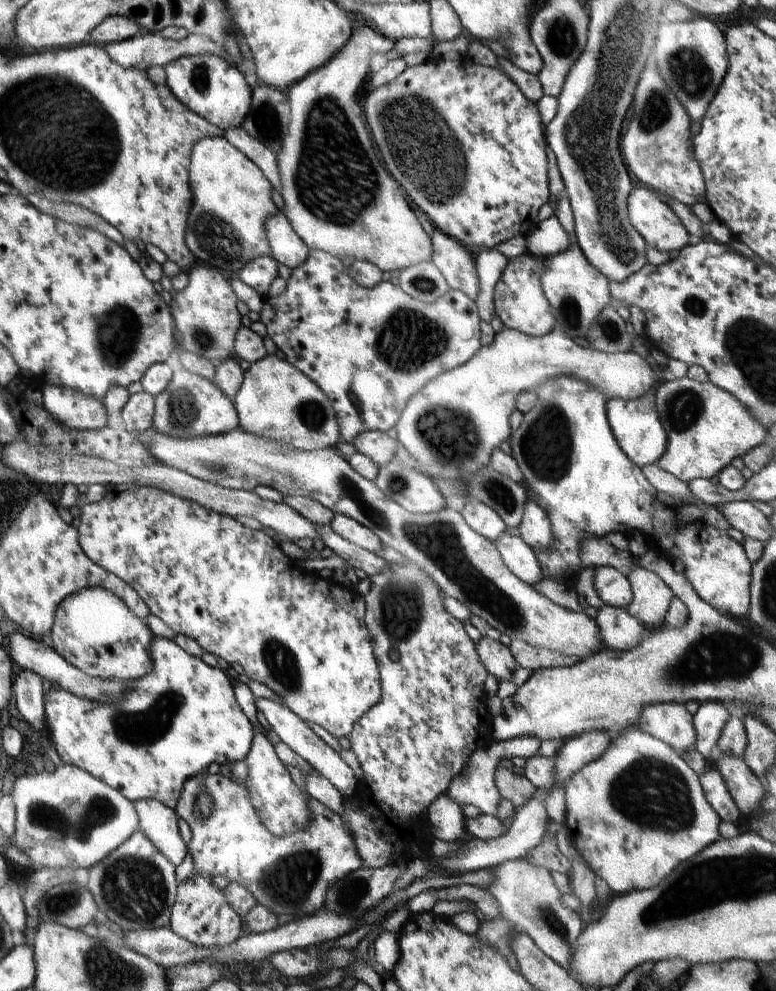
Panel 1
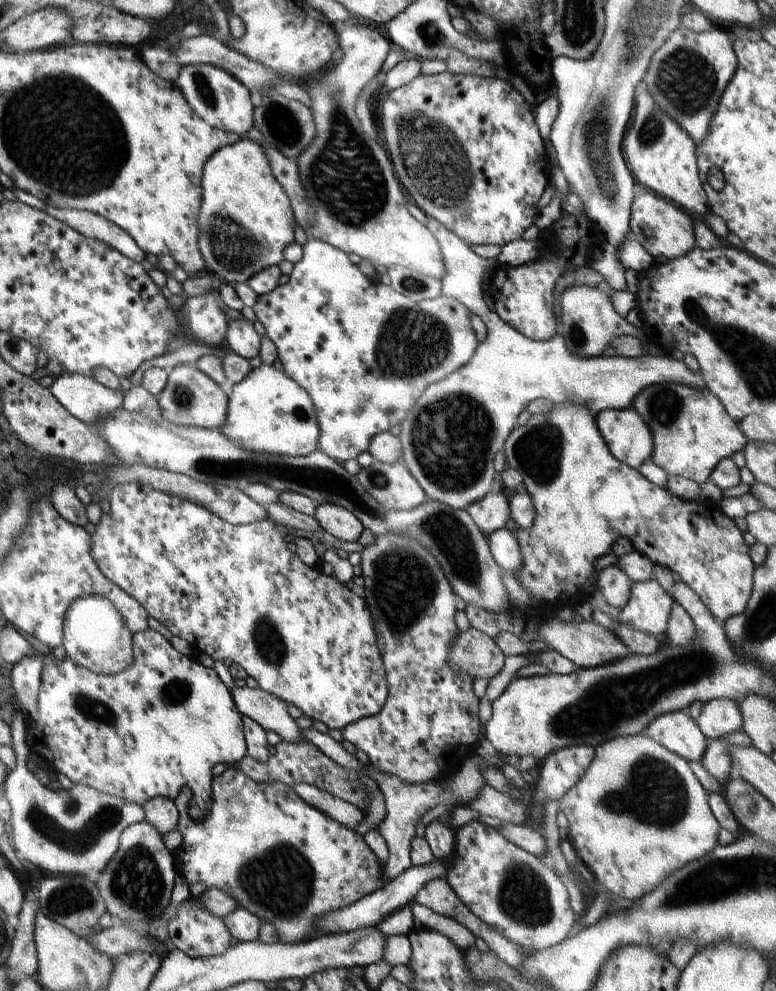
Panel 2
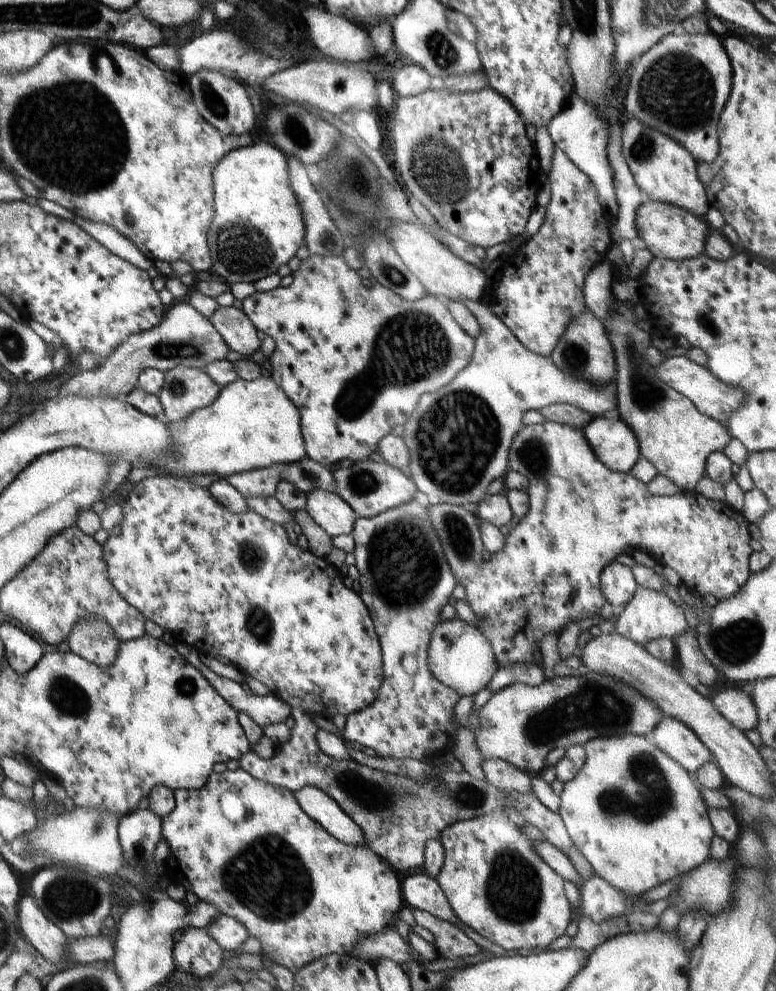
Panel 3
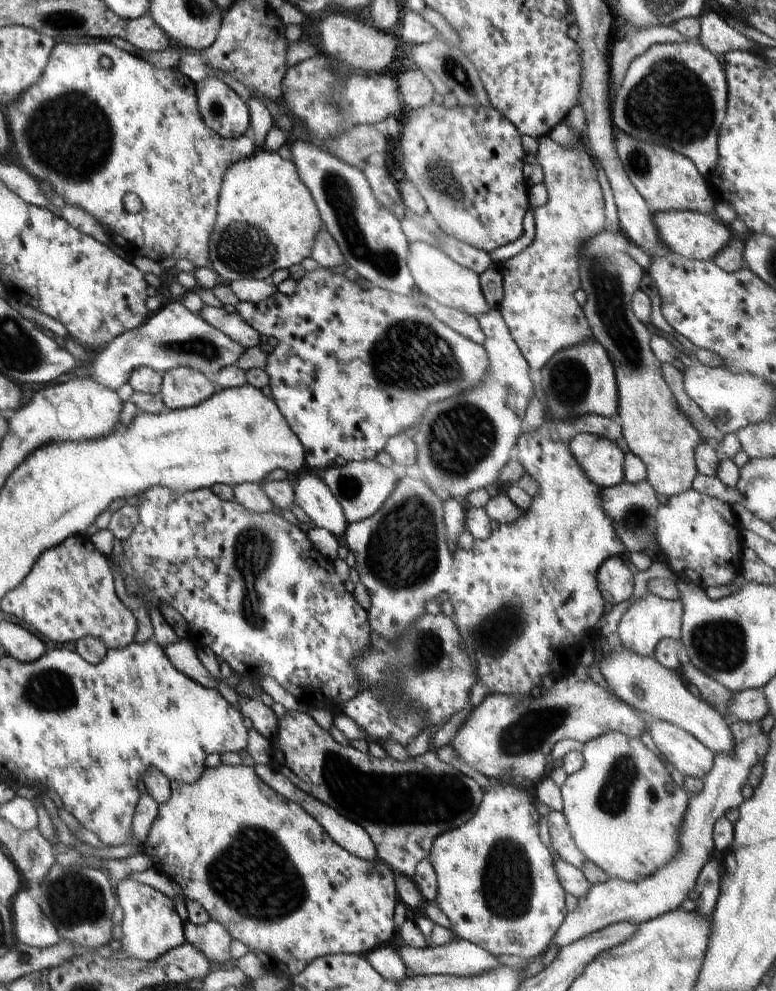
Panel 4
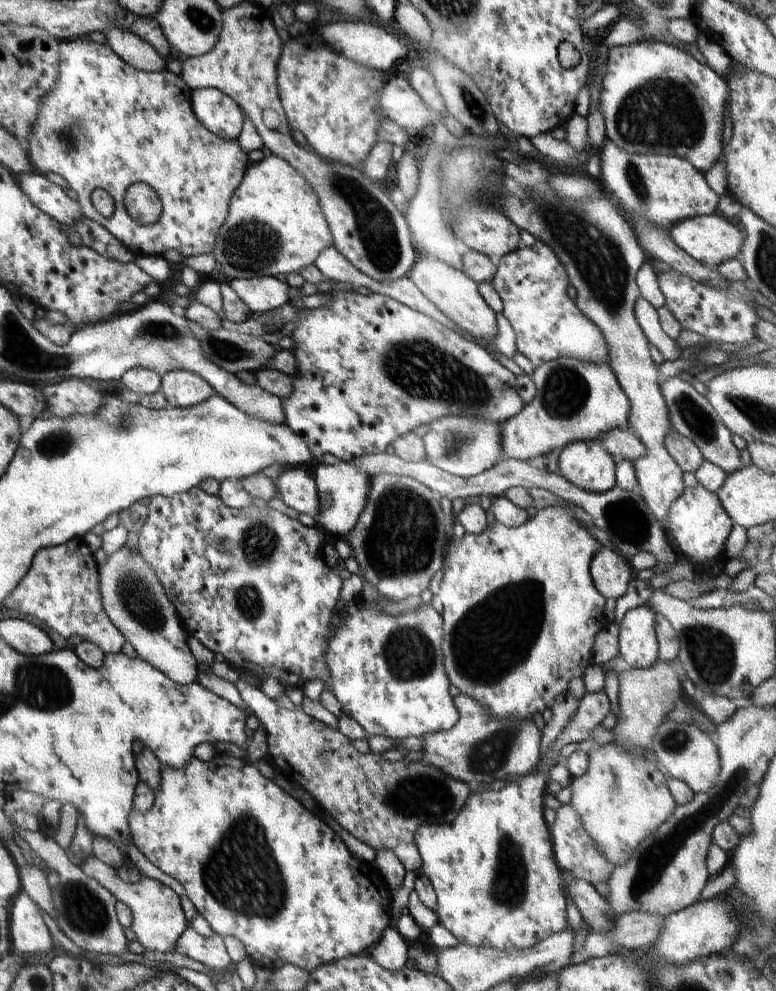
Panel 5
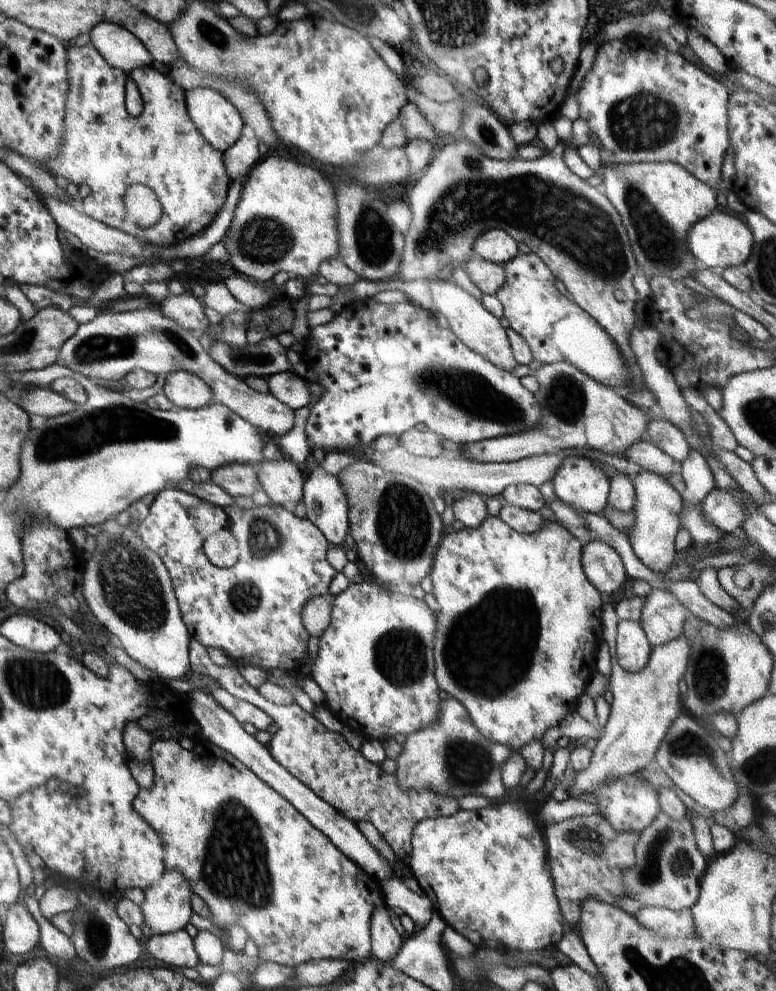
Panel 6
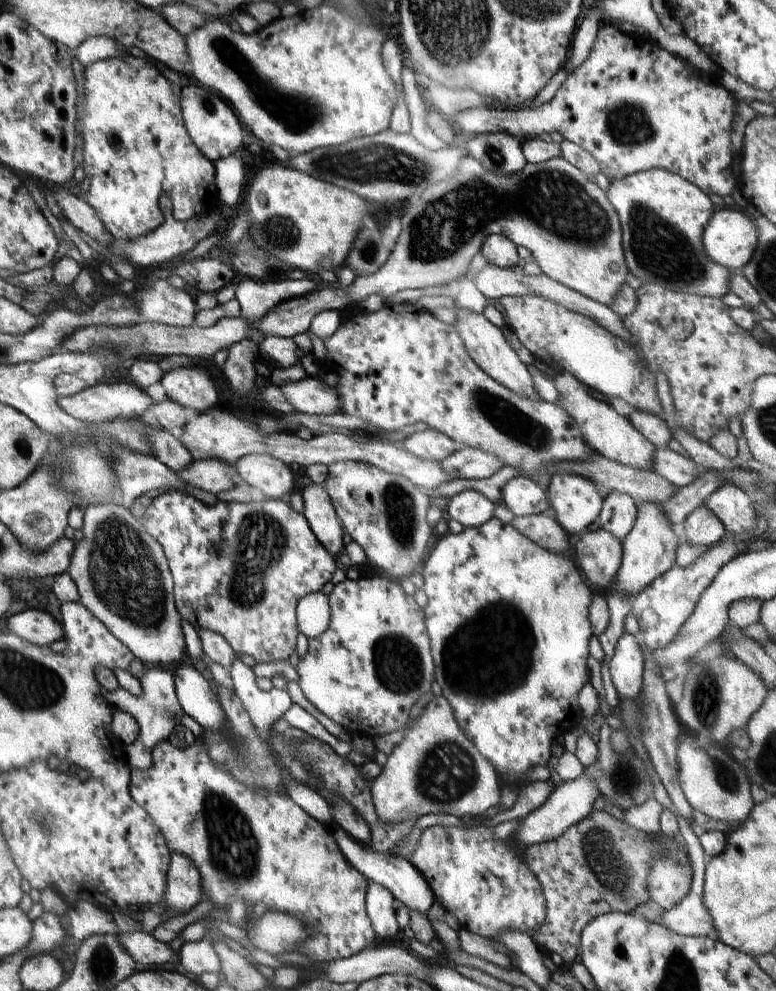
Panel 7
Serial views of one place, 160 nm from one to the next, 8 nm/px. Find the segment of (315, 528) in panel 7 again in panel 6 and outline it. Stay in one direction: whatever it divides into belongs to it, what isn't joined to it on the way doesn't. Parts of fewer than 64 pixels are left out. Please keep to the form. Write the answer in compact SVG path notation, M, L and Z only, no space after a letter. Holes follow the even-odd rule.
M317 466L303 487L306 519L320 530L330 545L344 546L349 529L348 505L337 476Z

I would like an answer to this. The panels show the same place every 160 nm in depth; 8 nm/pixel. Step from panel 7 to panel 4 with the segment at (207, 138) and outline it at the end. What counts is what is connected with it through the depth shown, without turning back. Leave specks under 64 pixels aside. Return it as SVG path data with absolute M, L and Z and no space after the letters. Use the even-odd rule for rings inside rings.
M215 76L195 83L198 110L203 121L225 139L250 131L250 113L235 89Z

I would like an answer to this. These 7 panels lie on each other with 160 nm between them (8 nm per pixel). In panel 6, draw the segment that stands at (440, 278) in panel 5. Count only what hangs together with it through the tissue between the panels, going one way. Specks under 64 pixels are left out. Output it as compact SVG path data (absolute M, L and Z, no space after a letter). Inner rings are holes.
M454 280L450 281L429 281L426 283L430 288L433 298L433 304L442 313L449 322L449 329L474 352L477 352L482 358L488 359L498 368L516 375L513 371L520 366L513 355L506 329L502 327L500 319L490 314L482 303L461 289Z

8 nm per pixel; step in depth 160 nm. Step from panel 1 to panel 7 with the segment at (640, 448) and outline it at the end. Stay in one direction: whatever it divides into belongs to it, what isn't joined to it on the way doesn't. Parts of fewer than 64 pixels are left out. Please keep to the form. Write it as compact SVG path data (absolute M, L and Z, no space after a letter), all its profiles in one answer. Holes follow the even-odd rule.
M558 472L546 488L551 515L570 534L595 527L604 504L594 482L574 473Z

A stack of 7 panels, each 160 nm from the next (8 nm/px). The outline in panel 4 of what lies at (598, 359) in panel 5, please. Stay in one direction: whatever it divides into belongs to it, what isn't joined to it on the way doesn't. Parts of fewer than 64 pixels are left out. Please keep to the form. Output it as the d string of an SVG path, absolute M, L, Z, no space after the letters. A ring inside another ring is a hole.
M548 135L539 138L539 149L535 157L542 167L543 183L547 188L549 199L545 206L533 210L535 237L532 243L498 266L503 278L503 299L498 310L522 356L534 373L537 373L558 351L584 343L593 336L582 307L574 299L574 292L581 288L579 252L590 237L607 226L607 220L596 168L585 148L584 141L565 147L553 141Z

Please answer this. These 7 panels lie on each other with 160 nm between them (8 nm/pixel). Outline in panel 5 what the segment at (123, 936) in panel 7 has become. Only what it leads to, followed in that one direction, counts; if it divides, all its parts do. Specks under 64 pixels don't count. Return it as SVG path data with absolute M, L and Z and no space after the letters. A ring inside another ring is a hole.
M191 926L178 937L173 951L192 960L198 960L220 973L232 963L224 947L223 937L215 934L210 939L205 939Z

